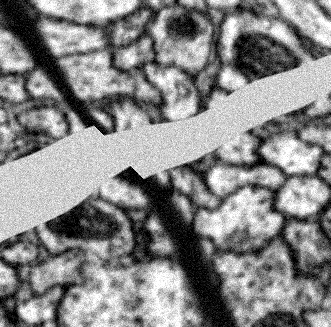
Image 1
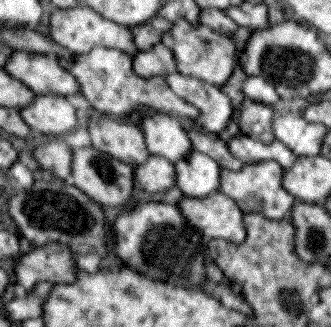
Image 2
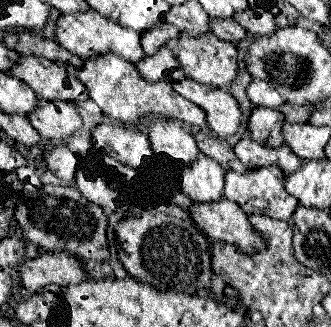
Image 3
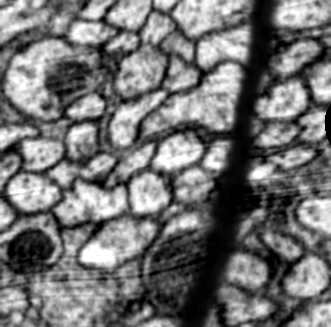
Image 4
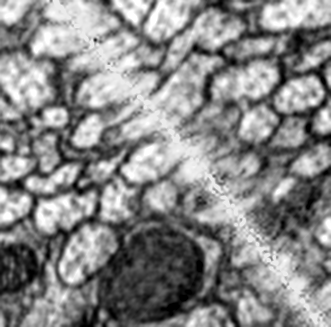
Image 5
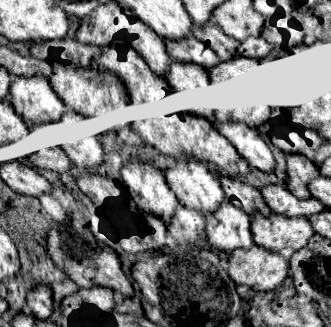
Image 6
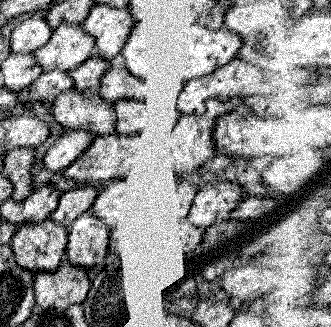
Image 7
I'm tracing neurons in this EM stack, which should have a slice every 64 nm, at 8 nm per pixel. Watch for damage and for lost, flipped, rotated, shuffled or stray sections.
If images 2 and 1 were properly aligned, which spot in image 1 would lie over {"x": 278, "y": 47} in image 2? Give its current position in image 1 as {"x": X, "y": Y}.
{"x": 257, "y": 42}

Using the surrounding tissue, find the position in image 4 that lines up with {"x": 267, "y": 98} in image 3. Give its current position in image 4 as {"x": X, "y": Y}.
{"x": 88, "y": 107}

